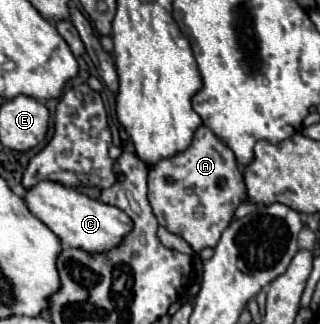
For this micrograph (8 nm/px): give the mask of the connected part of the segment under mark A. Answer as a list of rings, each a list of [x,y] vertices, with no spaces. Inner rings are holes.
[[[201,125],[193,137],[193,143],[183,153],[159,161],[149,169],[149,205],[159,225],[163,225],[173,235],[183,237],[195,253],[205,247],[215,247],[221,233],[233,221],[233,213],[239,203],[247,201],[247,191],[243,183],[243,171],[237,165],[233,151],[219,141],[213,131]],[[195,207],[205,207],[205,217],[197,219],[193,215]]]

